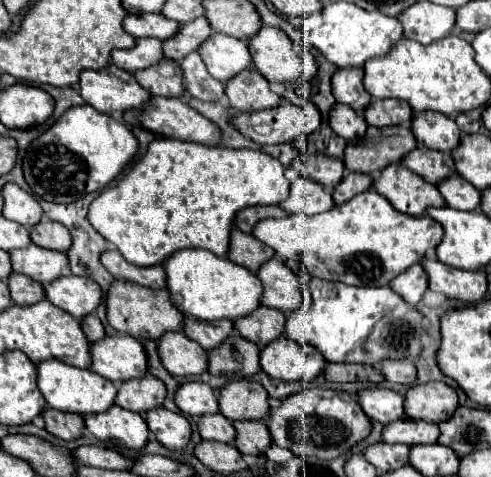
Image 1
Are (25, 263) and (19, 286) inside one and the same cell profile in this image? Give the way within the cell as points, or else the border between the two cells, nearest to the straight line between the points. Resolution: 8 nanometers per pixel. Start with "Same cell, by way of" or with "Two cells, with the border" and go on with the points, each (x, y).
Two cells, with the border (13, 271), (29, 276), (30, 278), (32, 278), (32, 280), (35, 280), (37, 283), (40, 283), (44, 287)

